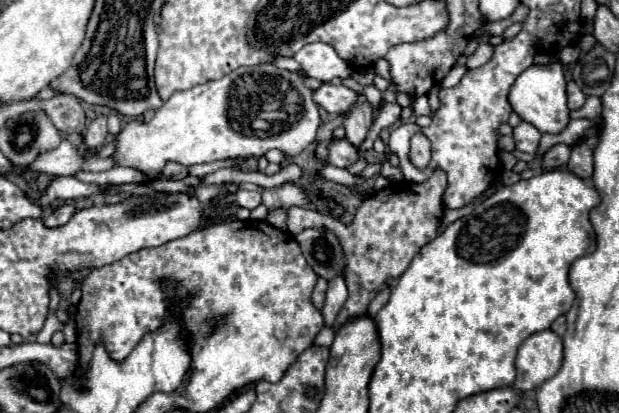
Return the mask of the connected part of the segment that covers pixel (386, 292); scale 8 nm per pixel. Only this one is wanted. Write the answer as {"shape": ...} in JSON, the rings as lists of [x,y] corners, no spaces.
{"shape":[[[386,287],[386,289],[382,289],[376,297],[374,297],[374,301],[370,303],[370,307],[368,307],[368,313],[374,317],[386,303],[388,303],[388,299],[390,299],[390,291],[392,291],[392,287]]]}

